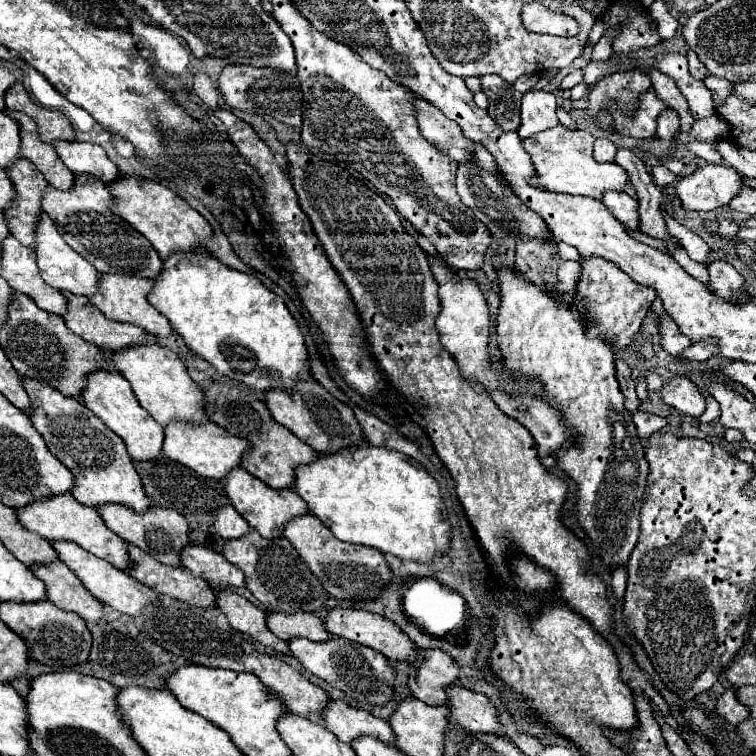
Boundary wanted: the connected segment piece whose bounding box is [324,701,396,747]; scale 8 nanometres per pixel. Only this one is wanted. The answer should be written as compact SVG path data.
M332 701L324 711L324 721L326 729L332 731L344 743L352 743L360 737L376 737L378 741L392 747L396 743L396 735L390 723L370 715L364 709L350 707L344 701Z

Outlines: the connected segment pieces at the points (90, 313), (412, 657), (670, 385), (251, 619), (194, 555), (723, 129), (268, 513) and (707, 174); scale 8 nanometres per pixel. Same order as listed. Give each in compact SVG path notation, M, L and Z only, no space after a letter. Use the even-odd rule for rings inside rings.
M72 293L64 295L68 299L68 313L64 317L68 329L72 329L82 339L96 343L104 353L118 353L124 351L128 345L140 345L142 341L148 343L150 339L154 339L140 327L104 317L92 307L92 301L88 297Z
M332 609L326 617L326 627L332 635L338 635L342 639L348 641L356 641L360 645L368 645L380 653L384 653L388 659L392 661L404 661L414 665L416 663L416 655L418 655L418 647L400 631L400 627L396 627L396 623L382 619L380 615L368 613L368 611L358 611L358 609Z
M678 375L672 381L668 381L662 387L662 399L674 407L676 411L690 415L690 417L700 417L706 409L704 397L700 395L698 387L686 377L686 375Z
M216 591L218 597L218 607L226 613L228 623L240 631L250 635L252 639L256 639L258 643L262 643L264 647L274 649L276 653L282 655L292 655L288 643L280 641L268 627L266 627L266 613L262 609L258 609L256 605L252 605L248 599L240 597L234 591Z
M186 545L180 559L182 565L192 571L192 575L202 577L212 587L246 587L246 577L236 565L202 545Z
M714 113L714 115L706 117L706 119L694 121L690 135L682 133L680 139L682 139L682 143L686 143L686 141L696 139L696 135L698 135L698 141L720 141L720 139L728 139L730 137L730 125L728 125L726 119L722 119L720 115Z
M234 469L232 473L228 473L226 477L226 493L232 501L232 505L236 507L236 511L248 521L248 525L252 529L256 529L262 537L266 539L276 539L282 535L284 523L292 521L294 517L306 515L308 507L304 503L304 499L300 499L300 495L296 495L296 491L292 489L272 489L266 483L262 483L260 479L256 479L254 475L250 475L244 469Z
M704 165L676 185L676 195L686 209L712 211L726 207L744 189L744 177L726 165Z

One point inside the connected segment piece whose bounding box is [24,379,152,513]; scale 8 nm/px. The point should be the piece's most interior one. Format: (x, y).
(104, 472)

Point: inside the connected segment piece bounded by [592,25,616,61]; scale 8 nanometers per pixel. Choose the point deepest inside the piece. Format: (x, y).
(603, 49)

